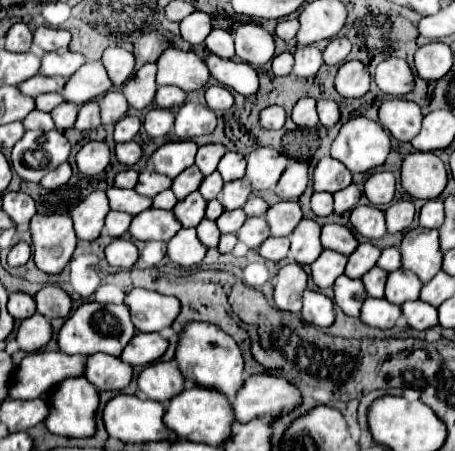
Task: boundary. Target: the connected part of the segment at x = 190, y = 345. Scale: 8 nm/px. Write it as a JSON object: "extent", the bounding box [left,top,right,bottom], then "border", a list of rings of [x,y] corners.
{"extent":[175,322,243,398],"border":[[[187,322],[181,330],[181,338],[175,348],[175,360],[183,378],[191,386],[203,386],[219,390],[227,398],[235,396],[239,384],[243,384],[243,356],[237,342],[219,326],[209,322]]]}

